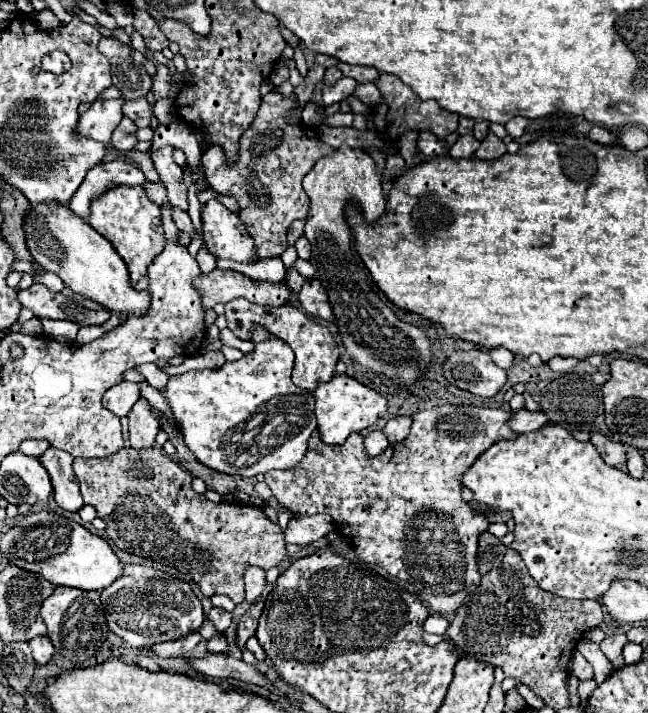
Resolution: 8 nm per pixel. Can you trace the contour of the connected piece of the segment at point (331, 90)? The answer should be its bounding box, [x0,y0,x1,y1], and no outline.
[322,77,356,107]

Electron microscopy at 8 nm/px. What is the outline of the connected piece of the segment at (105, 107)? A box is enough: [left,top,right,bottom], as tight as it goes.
[76,99,124,145]

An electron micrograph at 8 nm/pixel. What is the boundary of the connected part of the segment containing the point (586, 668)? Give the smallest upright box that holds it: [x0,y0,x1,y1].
[570,653,592,681]

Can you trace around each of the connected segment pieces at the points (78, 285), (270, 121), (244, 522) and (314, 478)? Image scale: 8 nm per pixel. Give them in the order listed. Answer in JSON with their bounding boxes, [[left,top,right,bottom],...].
[[24,201,148,315],[204,91,334,257],[74,447,286,603],[266,403,518,615]]

